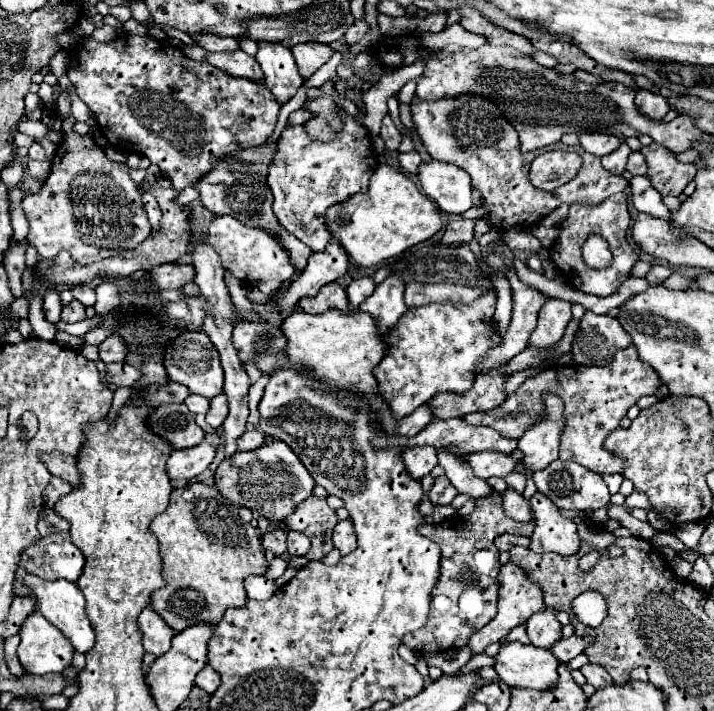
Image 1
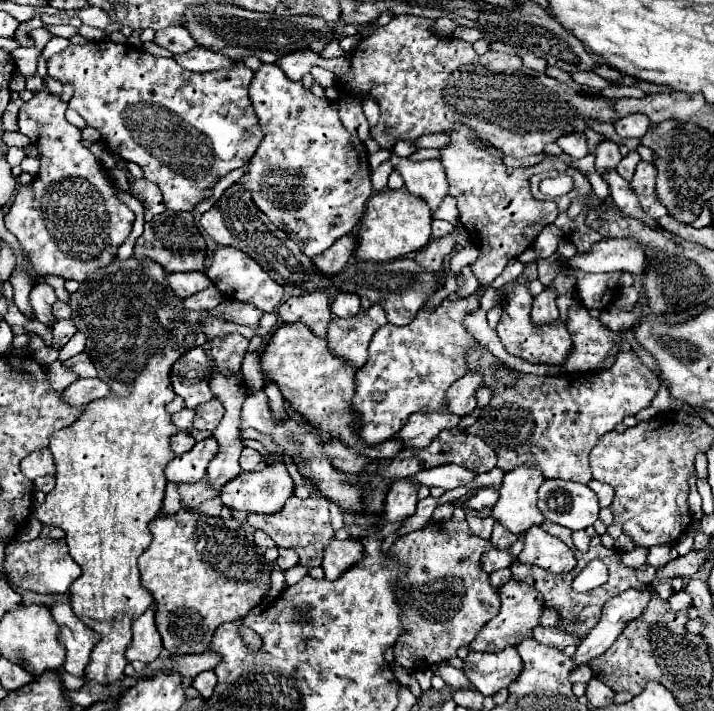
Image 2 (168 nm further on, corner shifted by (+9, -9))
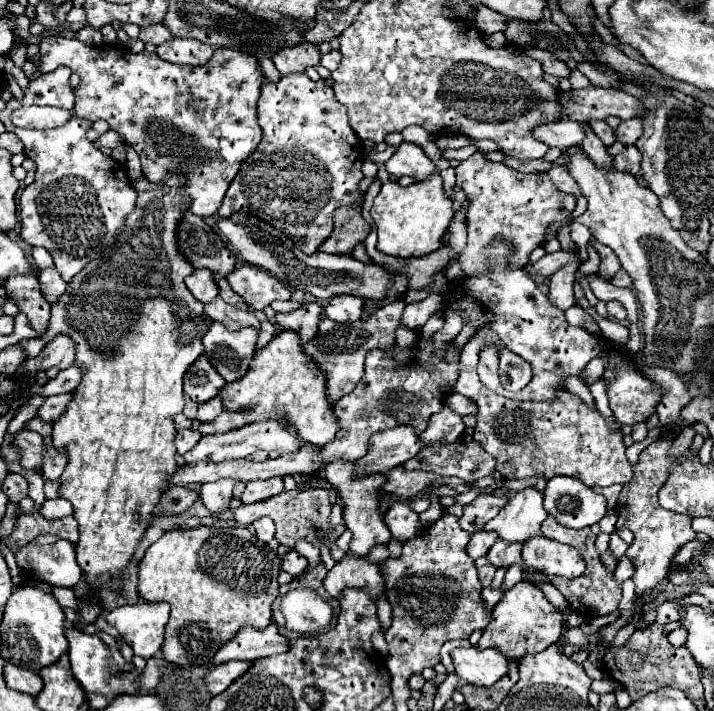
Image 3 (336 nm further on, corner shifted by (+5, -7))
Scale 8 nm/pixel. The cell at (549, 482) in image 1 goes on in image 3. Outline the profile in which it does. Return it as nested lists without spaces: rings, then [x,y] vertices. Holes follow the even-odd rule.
[[[556,476],[548,480],[544,508],[562,526],[584,528],[602,520],[606,514],[606,500],[580,480]]]

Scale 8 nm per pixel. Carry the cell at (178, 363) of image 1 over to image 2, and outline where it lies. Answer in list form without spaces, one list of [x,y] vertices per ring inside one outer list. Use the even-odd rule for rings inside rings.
[[[200,346],[188,350],[188,354],[180,356],[174,362],[170,372],[172,388],[178,396],[184,398],[188,408],[196,408],[198,404],[204,404],[214,398],[208,386],[210,368],[212,368],[212,360]]]

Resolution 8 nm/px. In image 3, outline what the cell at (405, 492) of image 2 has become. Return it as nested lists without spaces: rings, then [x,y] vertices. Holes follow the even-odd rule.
[[[394,502],[384,516],[384,522],[392,532],[392,538],[396,538],[402,544],[412,540],[412,536],[418,536],[422,528],[418,514],[408,506],[408,502]]]

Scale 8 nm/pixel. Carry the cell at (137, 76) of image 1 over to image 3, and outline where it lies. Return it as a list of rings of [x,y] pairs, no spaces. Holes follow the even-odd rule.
[[[46,36],[40,42],[40,72],[46,74],[46,68],[48,72],[52,72],[58,66],[68,66],[82,78],[80,86],[76,88],[74,110],[66,112],[62,108],[51,106],[22,106],[12,112],[12,124],[18,128],[42,130],[59,127],[70,116],[80,116],[92,122],[106,120],[110,128],[116,130],[124,138],[124,142],[138,152],[142,160],[142,172],[148,180],[164,180],[168,168],[176,168],[186,176],[188,184],[182,190],[186,196],[192,198],[190,212],[200,218],[208,218],[218,212],[232,178],[262,140],[262,130],[256,118],[256,102],[260,98],[260,86],[264,78],[258,68],[258,60],[240,50],[220,48],[204,66],[180,66],[164,62],[148,50],[132,54],[124,46],[86,46],[78,40]]]

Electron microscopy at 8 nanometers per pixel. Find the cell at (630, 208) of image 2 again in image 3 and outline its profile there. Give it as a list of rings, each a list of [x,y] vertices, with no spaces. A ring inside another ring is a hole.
[[[584,124],[584,130],[586,130],[586,138],[582,140],[582,150],[590,156],[590,160],[594,164],[598,164],[600,168],[610,168],[612,166],[612,156],[608,156],[606,152],[606,146],[598,140],[598,136],[592,132],[592,128],[588,124]]]

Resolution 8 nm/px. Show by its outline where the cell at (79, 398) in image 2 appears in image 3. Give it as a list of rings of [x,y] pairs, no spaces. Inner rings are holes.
[[[72,394],[48,396],[48,398],[44,400],[44,404],[38,408],[38,414],[36,414],[36,416],[40,416],[40,420],[44,420],[44,422],[54,422],[54,420],[58,420],[58,418],[64,414],[66,404],[68,404],[70,400],[72,400]]]

